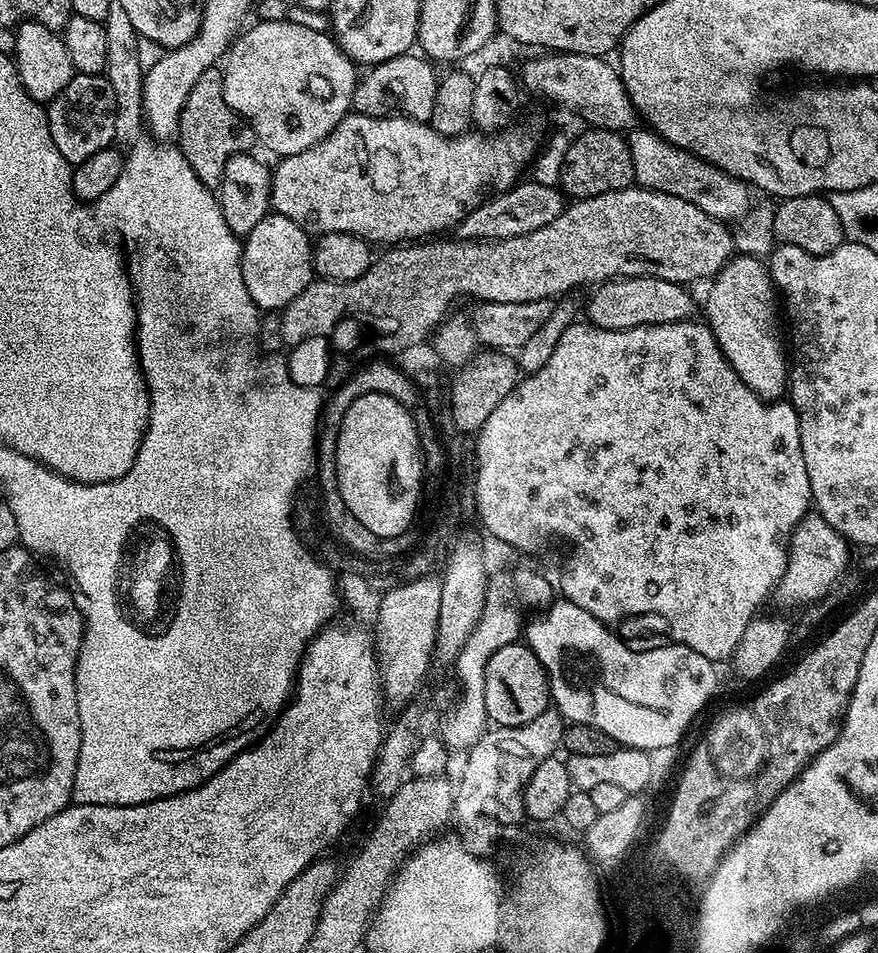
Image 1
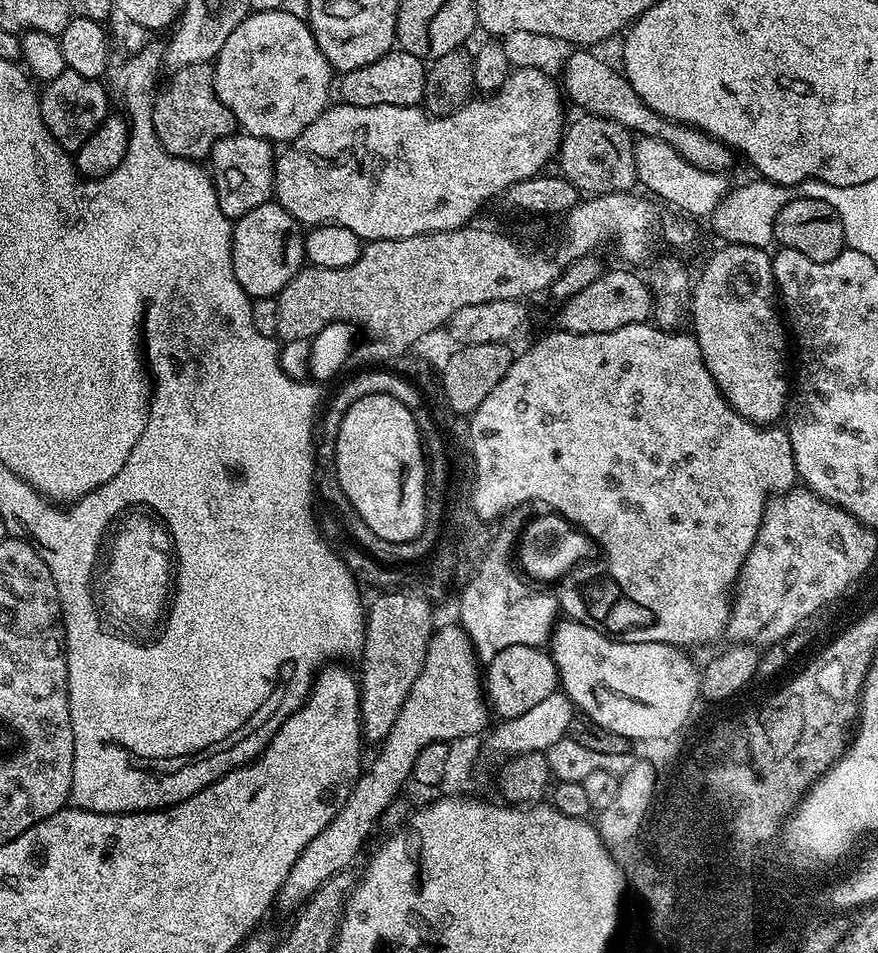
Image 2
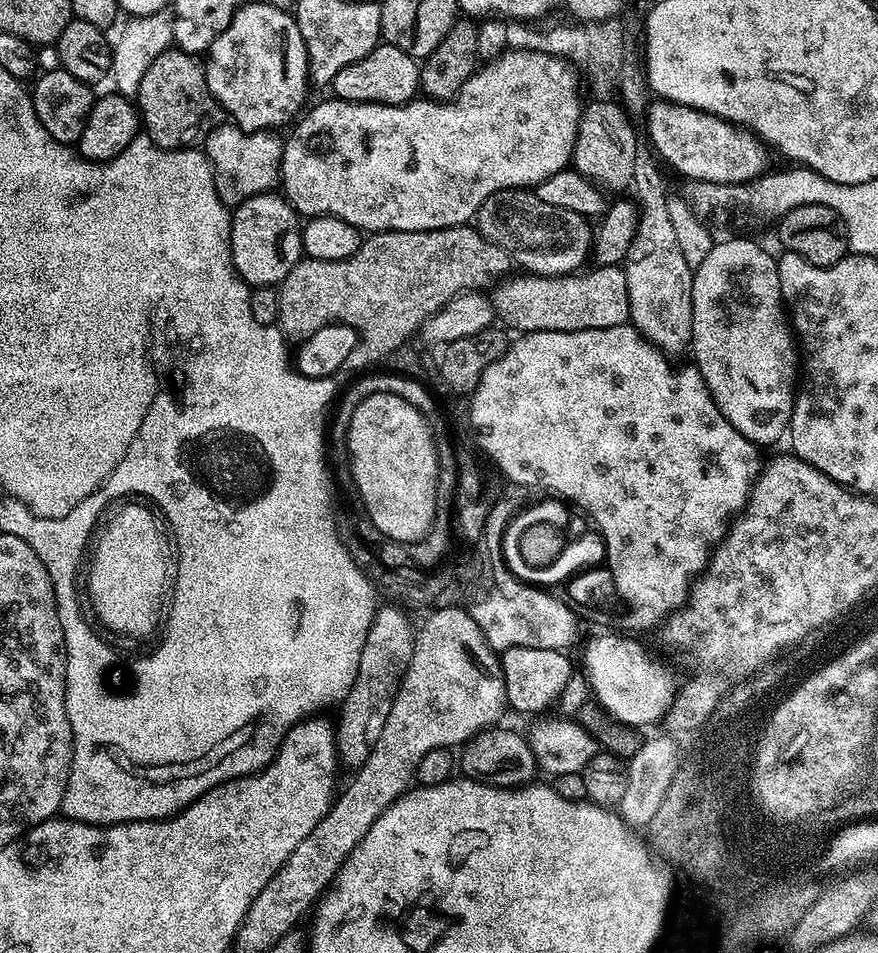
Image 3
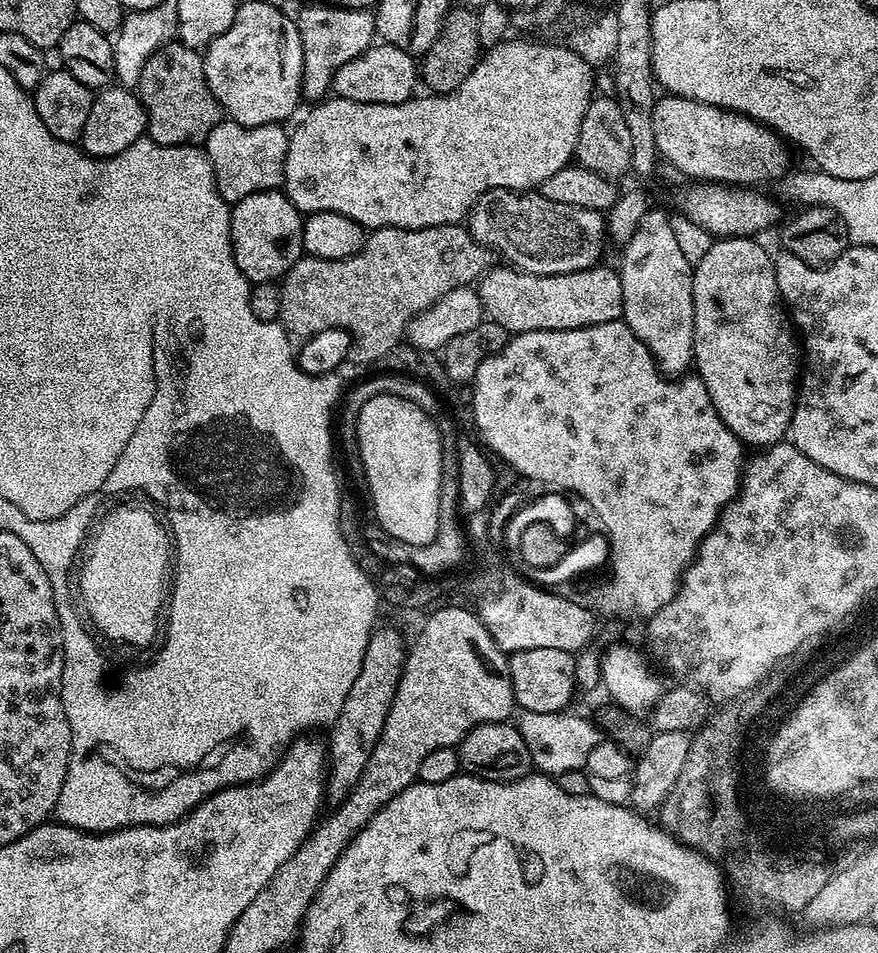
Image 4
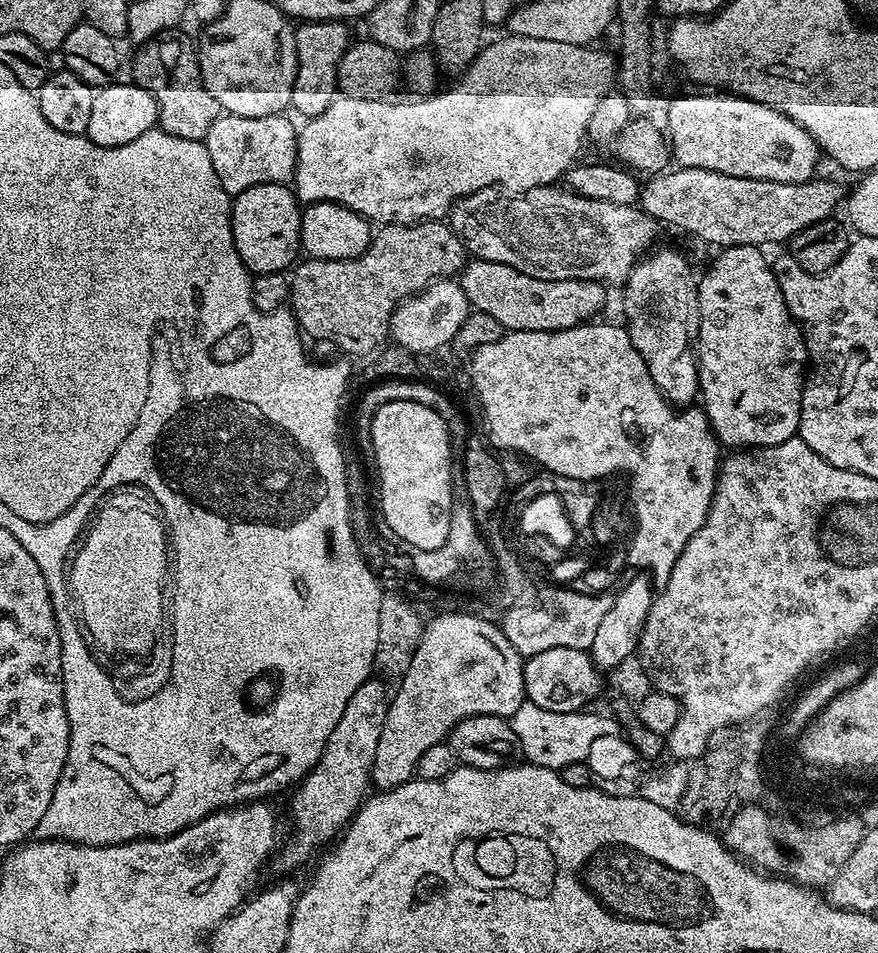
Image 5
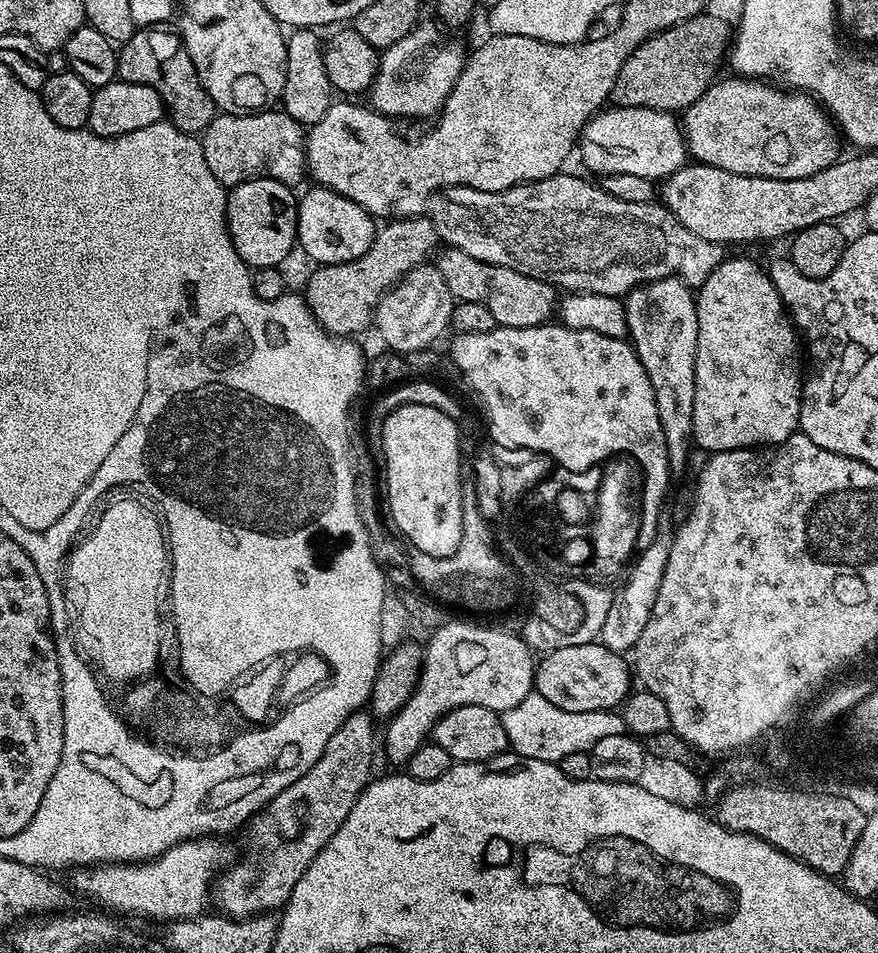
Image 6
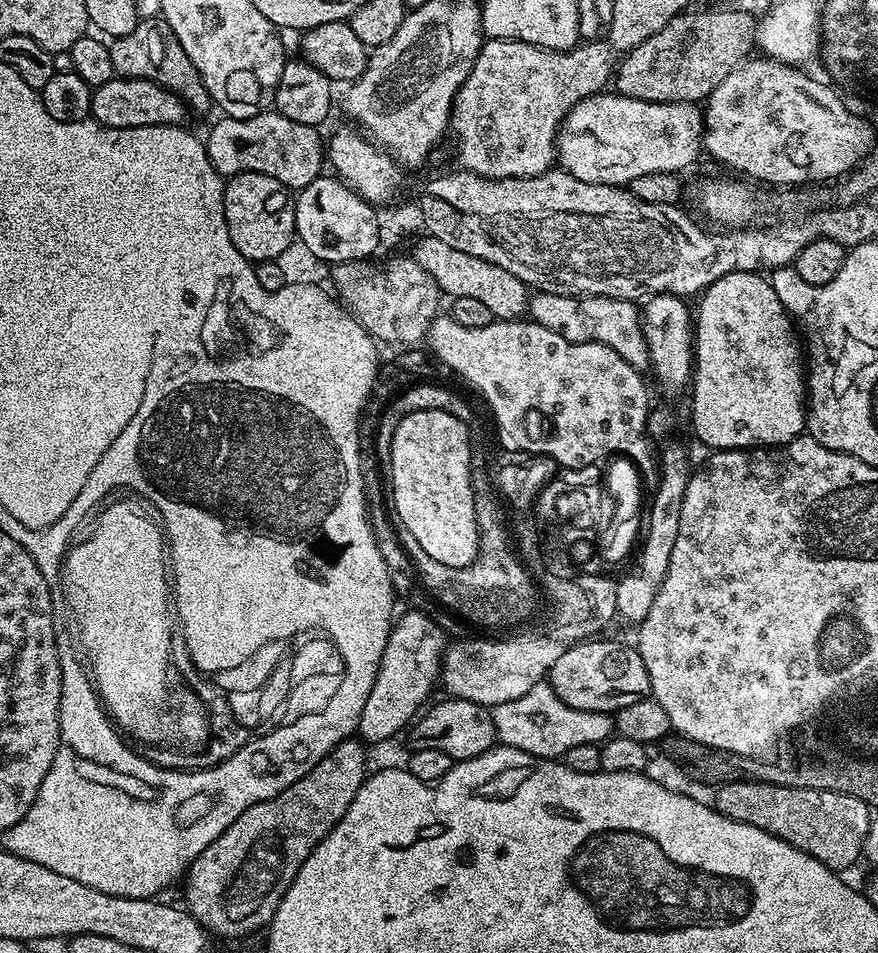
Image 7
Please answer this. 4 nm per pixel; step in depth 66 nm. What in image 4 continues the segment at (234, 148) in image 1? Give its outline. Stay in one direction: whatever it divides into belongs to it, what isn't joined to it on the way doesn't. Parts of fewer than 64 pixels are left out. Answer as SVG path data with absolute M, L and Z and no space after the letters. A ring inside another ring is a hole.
M179 42L161 45L145 62L138 95L148 115L147 139L159 144L199 145L222 119L221 106L206 82L203 55Z

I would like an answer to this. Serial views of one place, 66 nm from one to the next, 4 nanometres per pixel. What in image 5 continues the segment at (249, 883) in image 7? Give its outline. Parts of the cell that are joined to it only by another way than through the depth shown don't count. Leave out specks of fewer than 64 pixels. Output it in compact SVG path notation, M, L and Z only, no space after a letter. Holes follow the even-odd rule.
M369 678L354 692L354 698L346 702L346 710L324 744L320 761L295 789L297 792L292 796L292 837L288 845L285 848L283 845L274 856L277 870L284 872L280 874L292 874L295 868L302 867L315 854L316 848L322 847L328 839L339 837L369 795L374 750L378 750L378 738L382 734L382 722L386 722L390 699L388 684L383 679L376 679Z

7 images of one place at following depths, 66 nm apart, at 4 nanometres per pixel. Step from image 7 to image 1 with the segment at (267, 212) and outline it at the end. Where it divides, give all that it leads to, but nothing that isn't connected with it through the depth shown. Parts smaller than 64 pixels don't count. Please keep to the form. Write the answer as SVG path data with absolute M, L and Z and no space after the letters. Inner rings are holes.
M275 214L264 216L248 236L243 237L240 249L242 282L256 307L283 310L290 301L298 298L302 290L306 290L308 284L313 283L313 247L309 233L290 222L290 218Z

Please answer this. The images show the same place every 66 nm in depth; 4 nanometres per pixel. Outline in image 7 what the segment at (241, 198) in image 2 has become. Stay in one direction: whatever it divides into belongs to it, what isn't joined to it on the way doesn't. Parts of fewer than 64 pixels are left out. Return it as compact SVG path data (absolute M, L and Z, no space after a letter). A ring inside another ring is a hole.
M275 110L245 120L224 116L206 135L206 154L225 178L239 172L266 174L290 190L299 190L317 180L326 168L326 144L316 132L319 131L313 125L290 122L290 118Z

